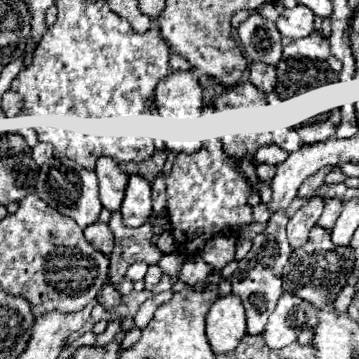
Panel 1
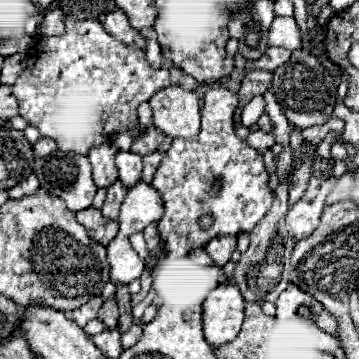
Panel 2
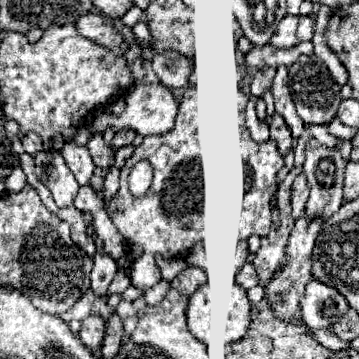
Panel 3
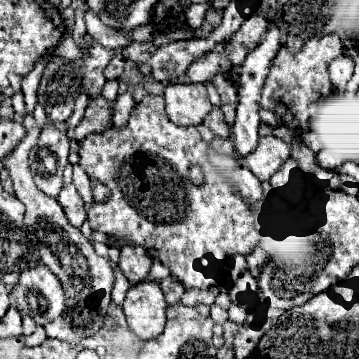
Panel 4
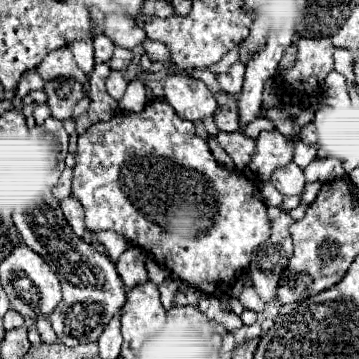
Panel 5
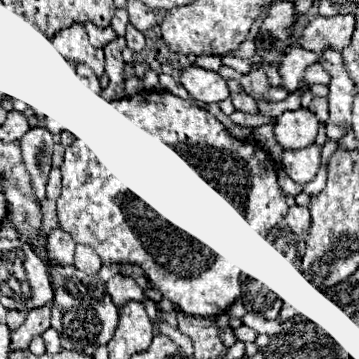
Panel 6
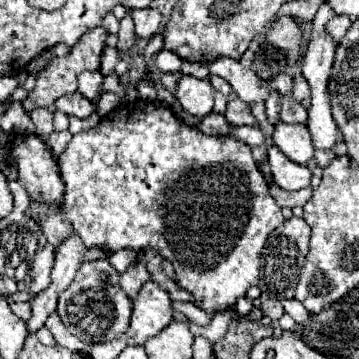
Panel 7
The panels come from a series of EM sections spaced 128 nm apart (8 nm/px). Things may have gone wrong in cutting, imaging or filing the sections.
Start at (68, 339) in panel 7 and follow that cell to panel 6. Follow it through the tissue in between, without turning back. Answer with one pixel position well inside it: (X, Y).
(53, 343)

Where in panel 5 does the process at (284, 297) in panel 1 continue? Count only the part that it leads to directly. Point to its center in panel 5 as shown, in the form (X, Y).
(22, 260)

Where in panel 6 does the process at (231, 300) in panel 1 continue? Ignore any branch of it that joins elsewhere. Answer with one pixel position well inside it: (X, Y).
(133, 333)

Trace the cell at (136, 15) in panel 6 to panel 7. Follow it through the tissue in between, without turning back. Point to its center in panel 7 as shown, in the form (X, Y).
(147, 21)

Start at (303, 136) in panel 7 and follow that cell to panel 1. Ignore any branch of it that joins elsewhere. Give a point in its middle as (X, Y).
(112, 181)

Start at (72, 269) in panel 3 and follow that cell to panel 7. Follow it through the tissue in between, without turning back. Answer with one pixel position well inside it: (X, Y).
(345, 216)

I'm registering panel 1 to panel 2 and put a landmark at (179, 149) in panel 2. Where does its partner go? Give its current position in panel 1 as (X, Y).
(180, 160)

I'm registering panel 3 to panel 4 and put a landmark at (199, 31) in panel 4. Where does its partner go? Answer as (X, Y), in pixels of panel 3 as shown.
(147, 31)

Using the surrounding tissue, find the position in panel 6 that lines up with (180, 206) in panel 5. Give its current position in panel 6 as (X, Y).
(164, 227)

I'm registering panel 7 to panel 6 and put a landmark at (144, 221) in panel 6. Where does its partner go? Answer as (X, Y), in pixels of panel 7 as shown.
(160, 199)

